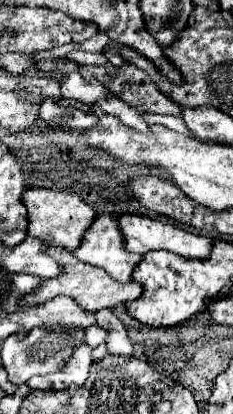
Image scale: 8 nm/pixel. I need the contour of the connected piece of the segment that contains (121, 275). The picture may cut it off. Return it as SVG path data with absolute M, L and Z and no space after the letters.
M114 214L96 216L92 228L84 232L80 248L76 248L72 254L84 264L104 268L116 282L128 282L132 270L142 260L140 254L124 250L124 240Z

